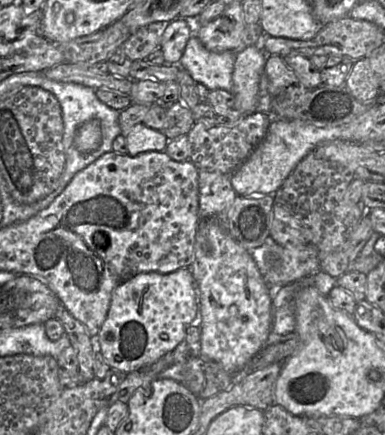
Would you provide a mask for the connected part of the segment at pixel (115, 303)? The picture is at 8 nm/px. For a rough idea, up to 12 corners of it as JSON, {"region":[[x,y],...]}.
{"region":[[189,268],[117,285],[97,335],[130,373],[185,340],[196,317]]}

